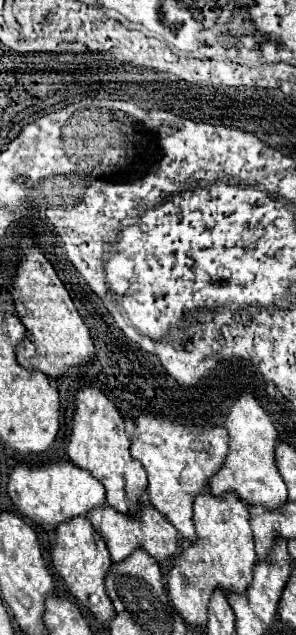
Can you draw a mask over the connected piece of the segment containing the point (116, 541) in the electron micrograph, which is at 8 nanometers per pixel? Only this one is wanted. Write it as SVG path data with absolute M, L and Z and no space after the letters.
M140 502L140 510L136 514L122 514L112 506L106 506L106 508L100 506L100 508L94 508L92 512L88 512L88 520L92 522L94 530L100 532L100 536L104 538L104 542L106 542L106 546L110 550L112 562L124 560L136 548L144 548L158 562L168 560L178 550L178 530L150 504Z

